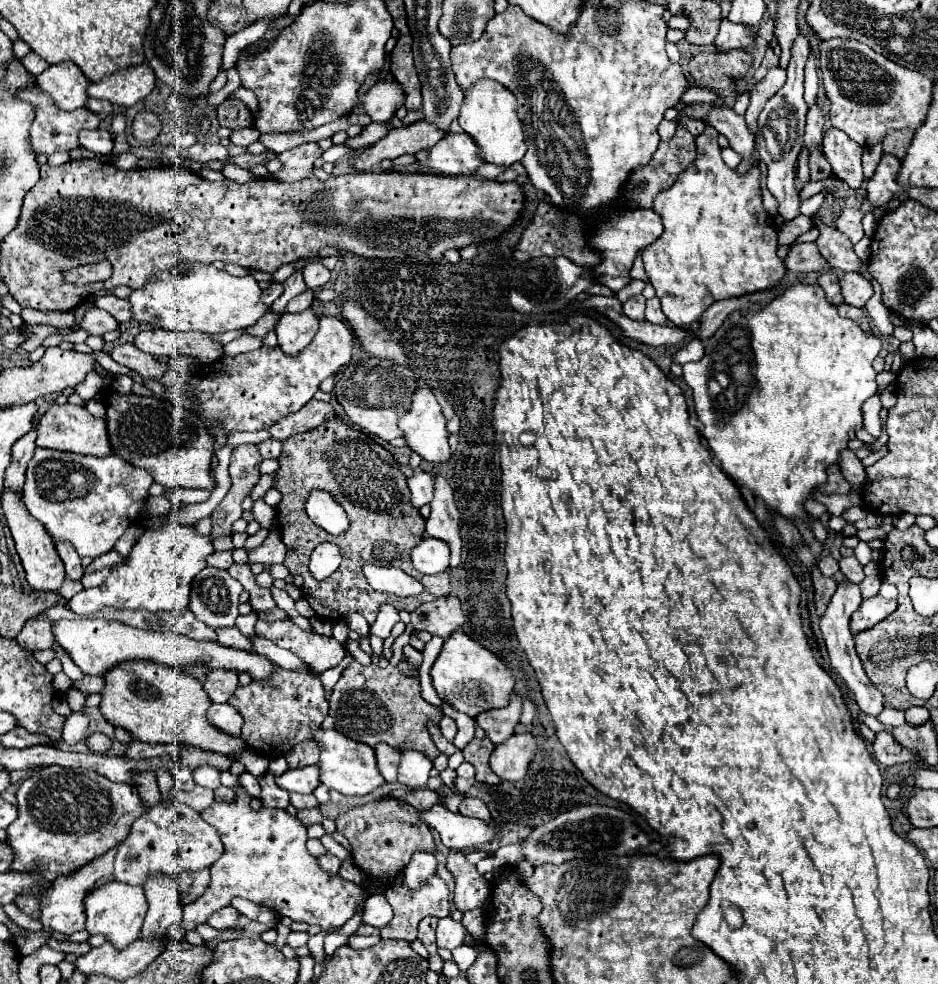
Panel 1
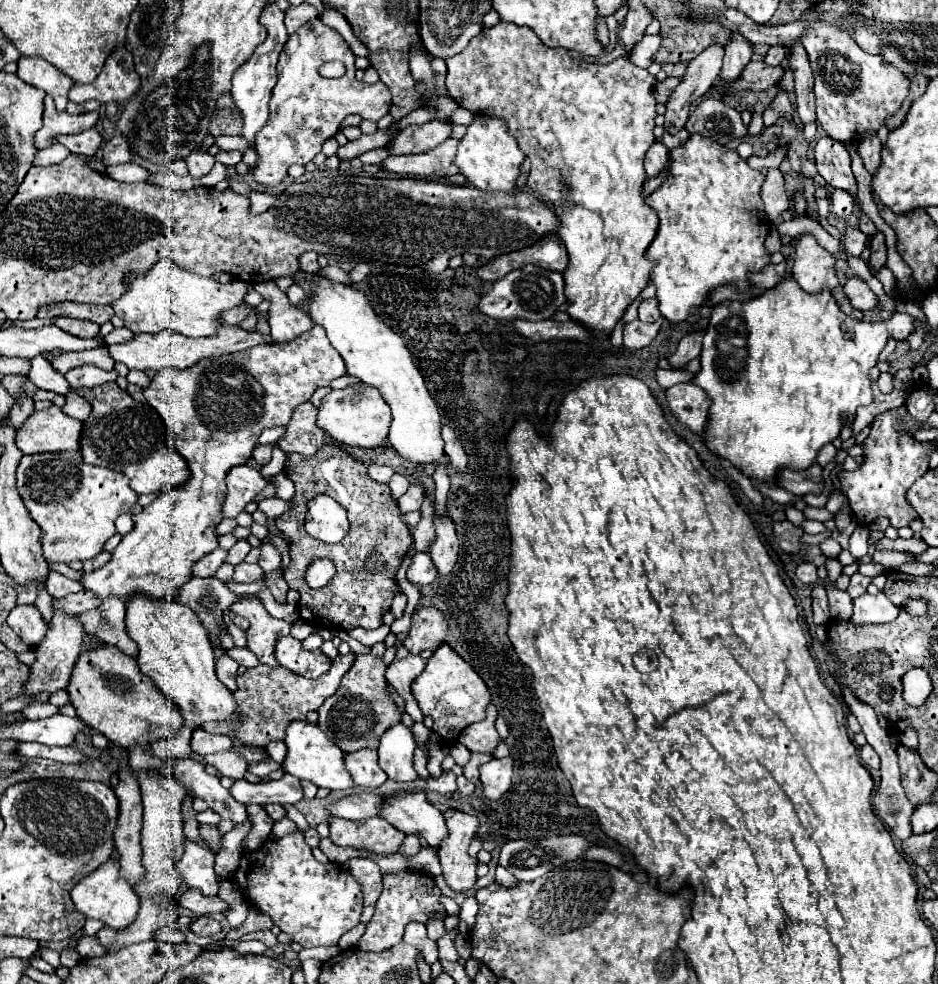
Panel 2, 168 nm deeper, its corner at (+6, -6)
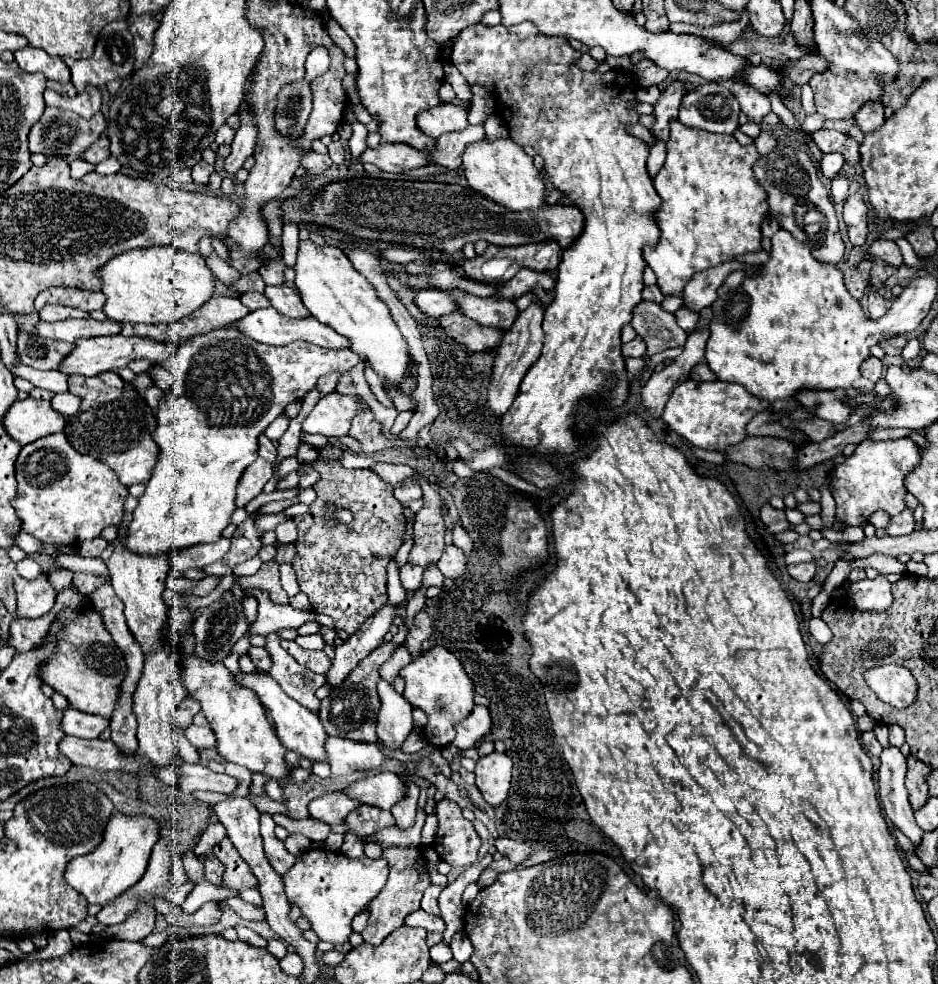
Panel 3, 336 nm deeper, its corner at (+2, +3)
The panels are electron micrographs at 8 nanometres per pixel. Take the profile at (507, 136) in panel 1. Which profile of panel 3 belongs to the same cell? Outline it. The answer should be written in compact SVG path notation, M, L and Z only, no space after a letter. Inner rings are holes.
M512 139L506 141L480 141L478 145L466 147L464 155L464 173L468 185L484 195L486 199L510 209L510 211L526 211L526 209L540 209L546 203L546 183L540 171L534 167L532 157L528 157L520 145Z

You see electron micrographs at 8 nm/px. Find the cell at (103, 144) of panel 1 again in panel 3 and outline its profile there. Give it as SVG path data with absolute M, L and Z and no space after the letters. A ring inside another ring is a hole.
M46 107L42 117L32 125L28 133L28 149L30 153L42 153L46 157L68 157L80 155L86 151L106 129L106 121L102 113L96 113L92 119L84 119L72 111L64 111L60 107Z

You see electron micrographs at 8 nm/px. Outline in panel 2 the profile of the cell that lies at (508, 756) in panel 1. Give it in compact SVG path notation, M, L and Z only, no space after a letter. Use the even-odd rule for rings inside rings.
M492 758L490 762L480 766L480 782L486 798L498 800L512 784L514 760L508 758Z

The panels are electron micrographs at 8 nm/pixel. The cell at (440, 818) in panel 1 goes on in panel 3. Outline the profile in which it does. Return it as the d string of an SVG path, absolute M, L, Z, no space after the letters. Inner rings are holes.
M384 771L384 773L356 779L344 789L344 793L350 799L356 799L360 803L374 805L380 809L390 809L396 801L402 799L402 795L406 793L406 787L396 773Z

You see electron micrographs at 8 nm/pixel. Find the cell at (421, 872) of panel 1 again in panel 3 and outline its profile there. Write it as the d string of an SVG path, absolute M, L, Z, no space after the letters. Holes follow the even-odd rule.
M404 775L404 785L406 785L406 797L402 797L402 801L398 801L390 813L394 815L396 819L396 825L406 829L414 823L414 817L416 817L416 807L418 807L418 785L414 785L414 781L410 781L406 775Z

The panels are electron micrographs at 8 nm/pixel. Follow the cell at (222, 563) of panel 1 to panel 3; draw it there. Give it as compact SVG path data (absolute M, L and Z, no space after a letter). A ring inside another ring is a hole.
M220 539L214 543L198 543L186 549L178 549L170 555L170 563L178 573L184 573L188 569L202 569L204 565L210 565L218 559L222 559L230 549L228 539Z

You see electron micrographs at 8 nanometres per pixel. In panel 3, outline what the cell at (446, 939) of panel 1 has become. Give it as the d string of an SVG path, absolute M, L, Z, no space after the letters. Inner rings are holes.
M430 885L426 891L424 891L424 897L422 897L422 909L426 913L436 913L440 915L440 909L438 909L438 895L444 887L440 885Z

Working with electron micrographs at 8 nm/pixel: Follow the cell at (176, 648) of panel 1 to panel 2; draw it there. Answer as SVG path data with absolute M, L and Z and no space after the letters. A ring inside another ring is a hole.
M84 634L84 638L82 638L82 650L80 650L80 652L92 652L92 650L100 650L100 648L104 648L104 646L106 646L106 642L100 640L98 636L94 636L94 634Z

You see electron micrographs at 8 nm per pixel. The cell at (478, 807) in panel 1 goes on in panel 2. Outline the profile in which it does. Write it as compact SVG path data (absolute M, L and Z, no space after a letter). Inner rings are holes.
M460 810L444 812L450 836L438 848L442 876L454 892L468 892L476 884L478 860L468 856L468 846L478 832L478 818Z

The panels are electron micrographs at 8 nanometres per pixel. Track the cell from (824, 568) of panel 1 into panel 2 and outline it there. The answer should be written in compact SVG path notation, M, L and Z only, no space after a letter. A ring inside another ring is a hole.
M800 564L798 568L796 568L796 576L804 582L804 584L816 584L818 582L818 572L816 572L818 568L814 566L814 564Z

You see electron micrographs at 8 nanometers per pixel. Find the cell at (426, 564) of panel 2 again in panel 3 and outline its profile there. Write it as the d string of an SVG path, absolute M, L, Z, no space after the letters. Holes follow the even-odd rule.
M406 563L406 565L400 569L402 587L404 587L408 593L418 591L420 587L424 587L424 577L422 577L422 575L424 575L424 569L422 569L422 567Z

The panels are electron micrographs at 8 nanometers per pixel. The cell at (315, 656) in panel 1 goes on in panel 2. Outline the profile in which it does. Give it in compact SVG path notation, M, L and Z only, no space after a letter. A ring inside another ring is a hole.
M292 636L278 638L274 656L278 664L304 678L318 678L332 666L332 660L322 650L306 650L302 642Z

